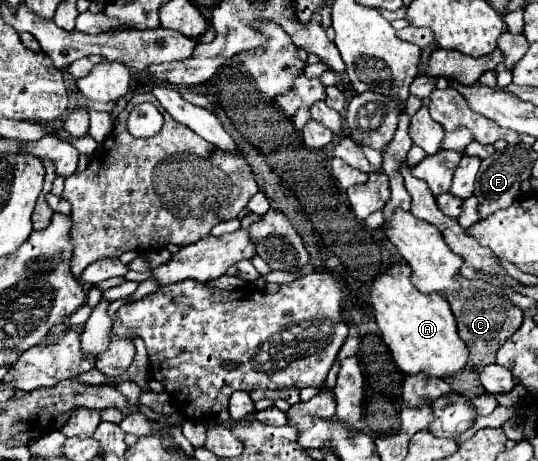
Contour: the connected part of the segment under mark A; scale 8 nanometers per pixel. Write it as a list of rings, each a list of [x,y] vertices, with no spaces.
[[[392,264],[374,280],[370,288],[370,304],[374,308],[382,340],[390,348],[394,362],[404,374],[424,372],[426,376],[446,378],[464,368],[468,350],[458,336],[456,322],[446,298],[440,294],[422,294],[416,290],[410,282],[410,268],[406,264]]]

